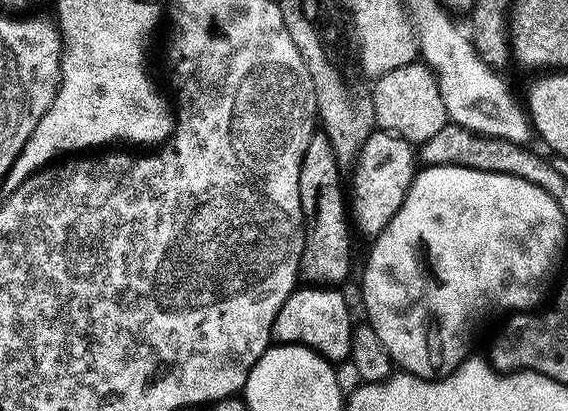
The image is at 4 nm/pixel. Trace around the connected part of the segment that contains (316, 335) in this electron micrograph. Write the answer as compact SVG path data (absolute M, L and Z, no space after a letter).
M299 287L284 303L274 324L273 340L280 345L302 345L331 363L351 360L355 322L350 322L350 305L338 287Z

